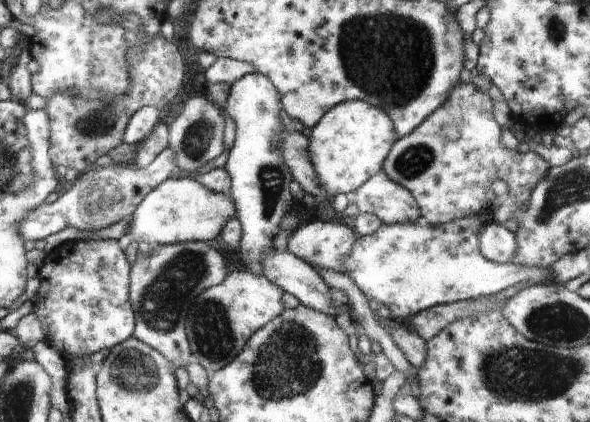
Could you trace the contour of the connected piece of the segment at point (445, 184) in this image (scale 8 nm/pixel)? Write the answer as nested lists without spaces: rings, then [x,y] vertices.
[[[461,80],[453,87],[452,92],[449,94],[449,97],[432,113],[430,116],[427,116],[424,119],[424,122],[421,122],[410,134],[404,135],[403,137],[398,138],[394,143],[394,146],[390,149],[386,160],[384,161],[382,171],[386,174],[390,180],[393,180],[396,184],[403,186],[406,190],[410,191],[410,194],[416,199],[417,205],[420,207],[422,220],[430,225],[443,225],[444,223],[450,221],[456,221],[465,216],[472,216],[473,214],[479,214],[483,209],[484,202],[486,201],[486,190],[491,188],[491,184],[495,180],[504,180],[508,185],[508,192],[512,196],[512,206],[514,208],[520,208],[522,202],[527,202],[530,198],[532,189],[535,188],[536,184],[540,182],[540,179],[543,179],[543,176],[547,173],[549,166],[547,162],[534,151],[530,151],[525,154],[518,154],[516,150],[509,150],[504,148],[500,138],[502,136],[502,129],[496,120],[494,115],[492,115],[492,100],[490,95],[486,92],[481,92],[474,87],[472,83],[465,84]]]

